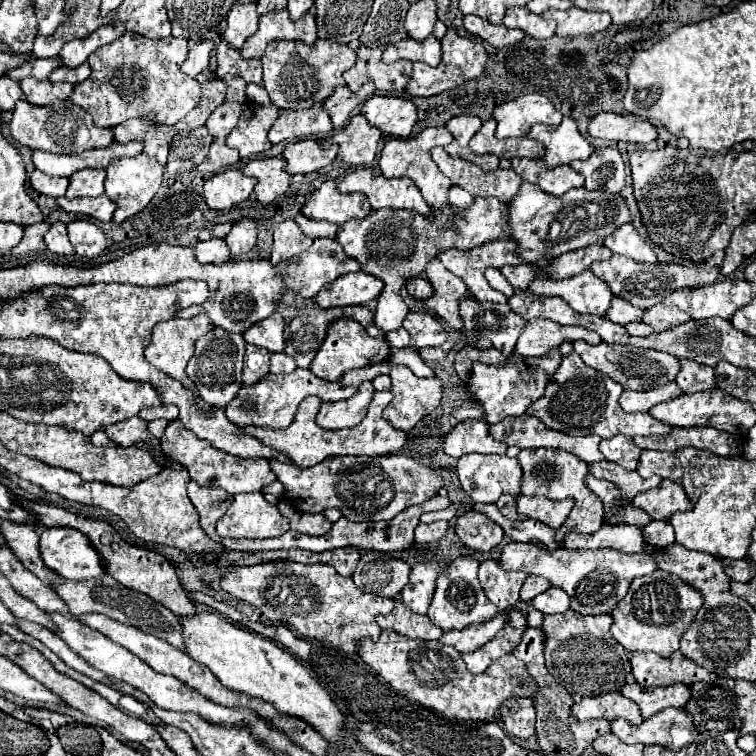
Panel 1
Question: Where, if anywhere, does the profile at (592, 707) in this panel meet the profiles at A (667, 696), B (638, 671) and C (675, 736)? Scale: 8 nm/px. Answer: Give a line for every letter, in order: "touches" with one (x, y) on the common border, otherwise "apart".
A: touches (634, 703)
B: apart
C: touches (627, 720)

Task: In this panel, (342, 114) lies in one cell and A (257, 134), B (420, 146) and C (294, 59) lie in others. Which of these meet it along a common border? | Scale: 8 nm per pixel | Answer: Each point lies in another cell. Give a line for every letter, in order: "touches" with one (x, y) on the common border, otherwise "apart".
A: apart
B: apart
C: touches (333, 91)

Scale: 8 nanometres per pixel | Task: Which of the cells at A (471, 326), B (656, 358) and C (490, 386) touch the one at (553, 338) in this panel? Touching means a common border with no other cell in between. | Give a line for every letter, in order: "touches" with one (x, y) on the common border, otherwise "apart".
A: touches (520, 336)
B: touches (587, 342)
C: touches (536, 356)

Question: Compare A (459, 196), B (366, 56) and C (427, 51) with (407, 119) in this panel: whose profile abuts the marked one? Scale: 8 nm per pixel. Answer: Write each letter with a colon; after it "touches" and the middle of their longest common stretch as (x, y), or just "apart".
A: apart
B: touches (386, 93)
C: apart

